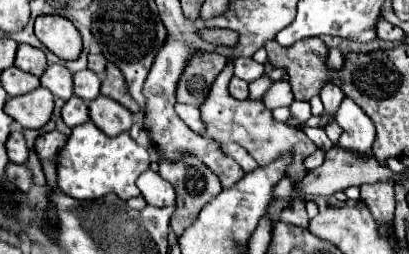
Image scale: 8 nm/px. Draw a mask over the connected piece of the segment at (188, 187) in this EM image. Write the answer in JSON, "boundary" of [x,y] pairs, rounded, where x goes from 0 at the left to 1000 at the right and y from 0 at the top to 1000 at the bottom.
{"boundary":[[[455,614],[445,638],[391,630],[391,693],[430,748],[430,835],[421,843],[416,898],[440,937],[445,906],[484,858],[484,827],[494,827],[494,811],[543,748],[543,732],[533,693],[518,685],[518,669],[504,669],[504,654],[494,654],[474,614]]]}

